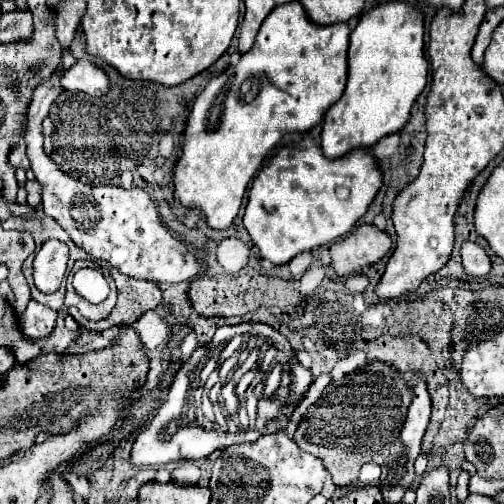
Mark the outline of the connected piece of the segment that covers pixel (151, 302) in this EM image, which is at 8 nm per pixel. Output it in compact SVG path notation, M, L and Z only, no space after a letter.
M109 266L109 272L113 274L113 280L117 284L119 298L107 318L103 318L99 322L91 322L91 320L83 318L75 308L69 308L69 312L77 320L77 324L81 324L83 328L93 330L93 332L101 332L111 326L133 324L141 314L145 314L147 310L153 310L161 302L161 290L157 288L157 284L147 282L147 280L133 280L131 276L117 272L117 268L113 268L113 266Z

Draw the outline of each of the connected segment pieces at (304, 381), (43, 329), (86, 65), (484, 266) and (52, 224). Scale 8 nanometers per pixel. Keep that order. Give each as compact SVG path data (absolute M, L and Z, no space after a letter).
M291 360L291 384L289 384L289 402L298 403L303 398L303 392L311 386L311 372L303 368L297 360Z
M29 300L27 310L19 316L19 328L25 337L40 339L51 334L57 322L57 310L45 308L43 304Z
M77 60L61 74L61 86L69 92L85 92L89 96L103 96L109 90L109 78L101 68L89 60Z
M463 242L461 246L463 268L469 276L485 276L491 270L491 260L485 250L473 242Z
M39 206L31 212L29 218L21 218L21 216L11 216L9 220L3 222L3 228L5 230L25 230L33 236L35 244L37 244L37 250L41 248L41 244L49 238L57 238L61 242L65 242L69 246L69 264L73 264L77 258L85 258L85 260L93 260L87 252L81 252L81 248L77 248L77 244L73 244L73 240L69 240L69 236L65 234L65 230L51 218L51 216L45 216L45 210Z

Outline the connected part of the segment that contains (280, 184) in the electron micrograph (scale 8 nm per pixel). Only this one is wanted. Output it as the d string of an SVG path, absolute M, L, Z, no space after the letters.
M303 138L299 142L291 142L283 146L267 166L261 168L259 176L253 180L249 190L249 202L245 208L243 224L259 248L259 256L269 260L271 264L287 264L301 252L313 250L315 246L323 246L345 236L357 220L367 212L369 204L373 202L377 190L381 186L381 172L369 150L355 150L339 160L327 160L319 146L311 142L311 138Z

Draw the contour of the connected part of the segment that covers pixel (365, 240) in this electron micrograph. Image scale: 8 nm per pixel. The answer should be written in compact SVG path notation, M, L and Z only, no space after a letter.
M361 224L341 242L335 242L331 252L331 268L339 276L351 276L365 272L369 266L379 262L391 248L387 232L377 230L373 224Z

